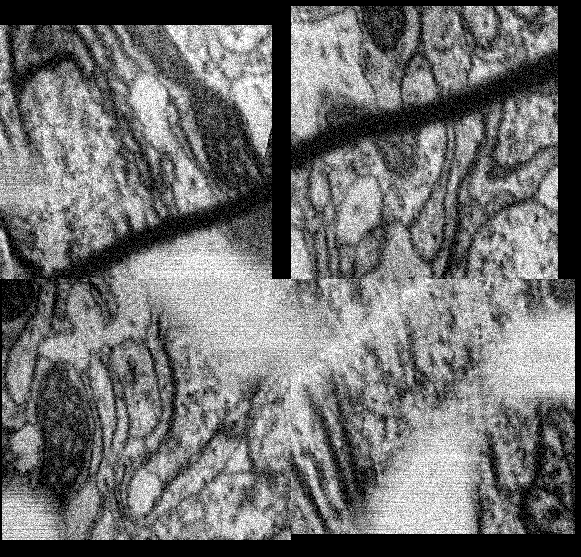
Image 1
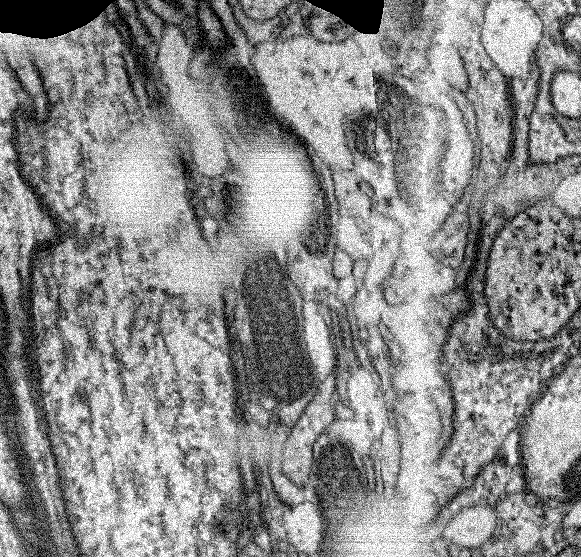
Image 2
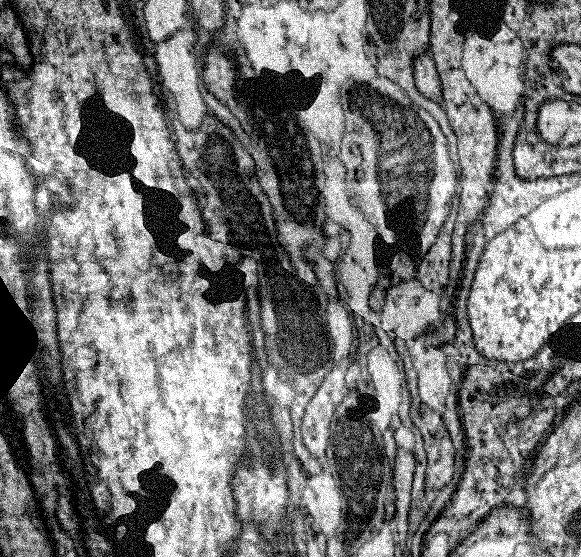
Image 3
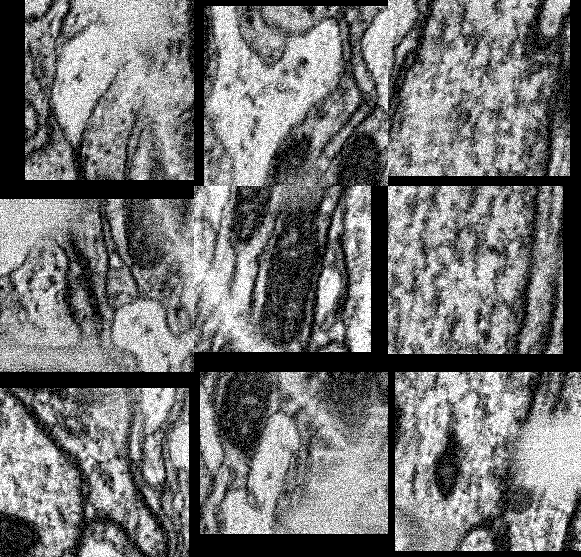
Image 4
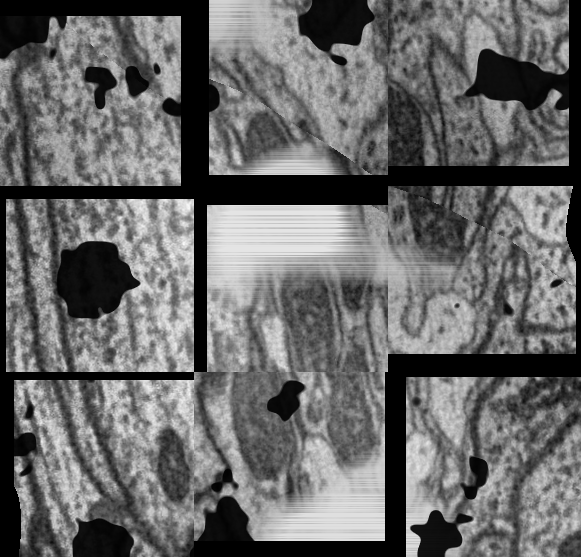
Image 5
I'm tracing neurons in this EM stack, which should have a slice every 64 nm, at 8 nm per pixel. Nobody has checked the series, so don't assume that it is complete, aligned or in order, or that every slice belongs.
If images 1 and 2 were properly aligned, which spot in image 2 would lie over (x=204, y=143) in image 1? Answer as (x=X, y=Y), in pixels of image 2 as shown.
(x=225, y=105)

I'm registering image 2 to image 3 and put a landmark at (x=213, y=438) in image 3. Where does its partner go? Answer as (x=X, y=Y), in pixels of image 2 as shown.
(x=194, y=462)

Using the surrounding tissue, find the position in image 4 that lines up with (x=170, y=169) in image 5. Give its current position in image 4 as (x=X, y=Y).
(x=407, y=139)

